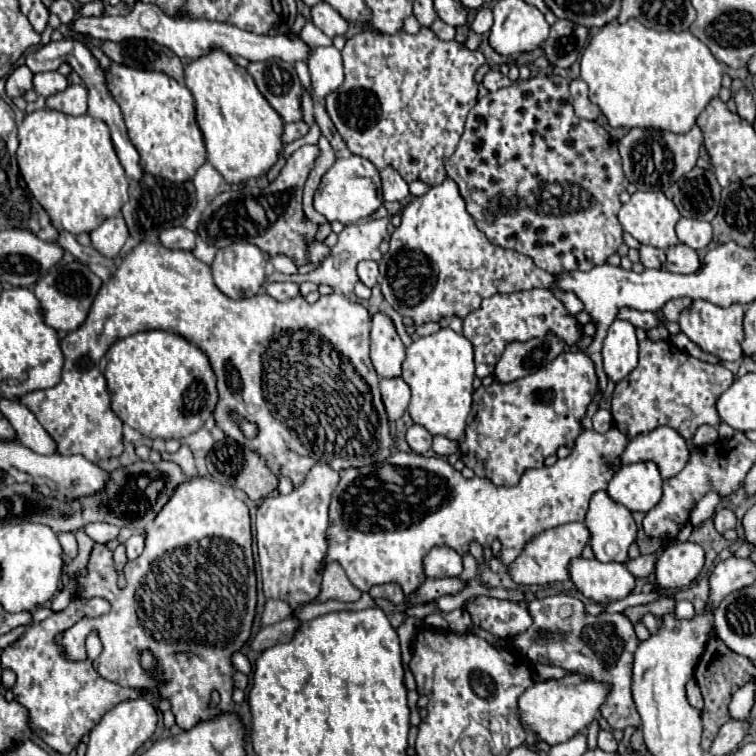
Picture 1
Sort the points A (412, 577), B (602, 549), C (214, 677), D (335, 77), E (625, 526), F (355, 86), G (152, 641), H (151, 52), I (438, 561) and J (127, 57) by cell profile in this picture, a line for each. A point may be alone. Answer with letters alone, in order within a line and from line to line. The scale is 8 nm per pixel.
A
B E
C G
D
F
H J
I

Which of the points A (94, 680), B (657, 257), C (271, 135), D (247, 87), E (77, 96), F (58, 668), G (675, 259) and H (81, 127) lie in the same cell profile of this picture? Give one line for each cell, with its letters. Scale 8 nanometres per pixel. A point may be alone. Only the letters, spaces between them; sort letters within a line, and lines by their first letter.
A F
B
C D
E
G
H

